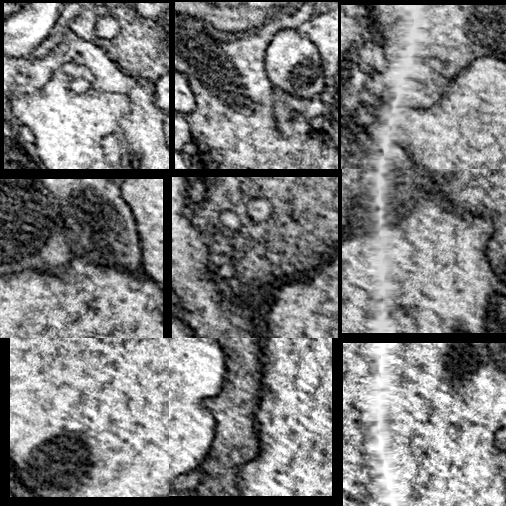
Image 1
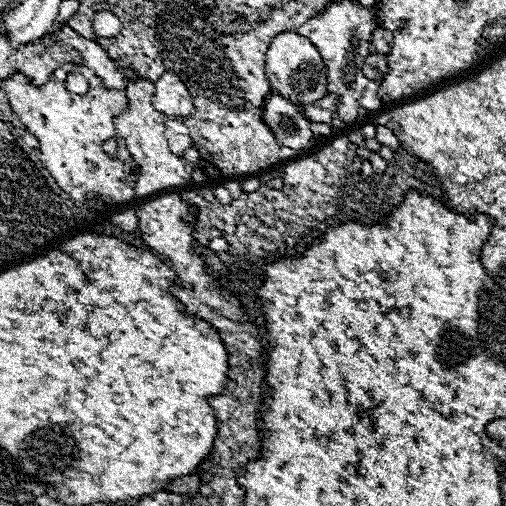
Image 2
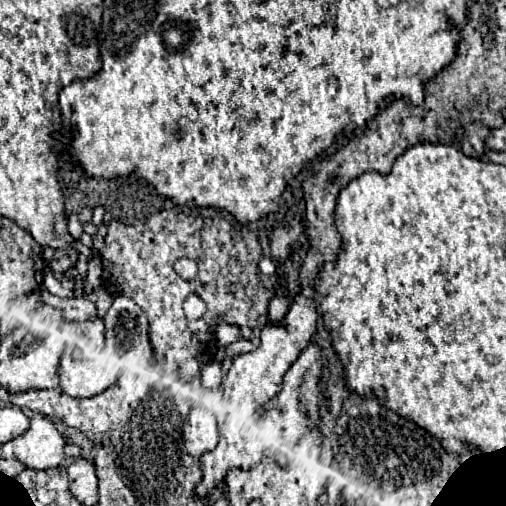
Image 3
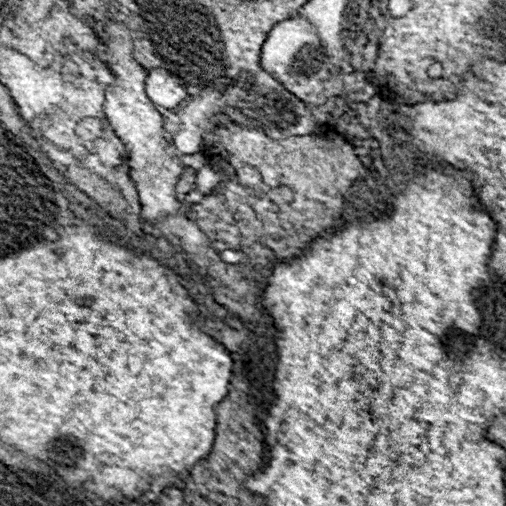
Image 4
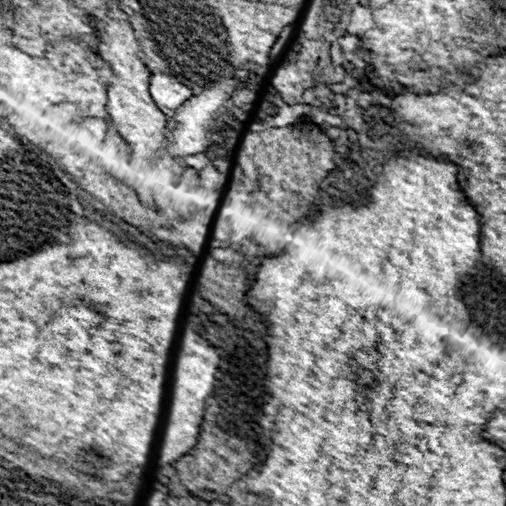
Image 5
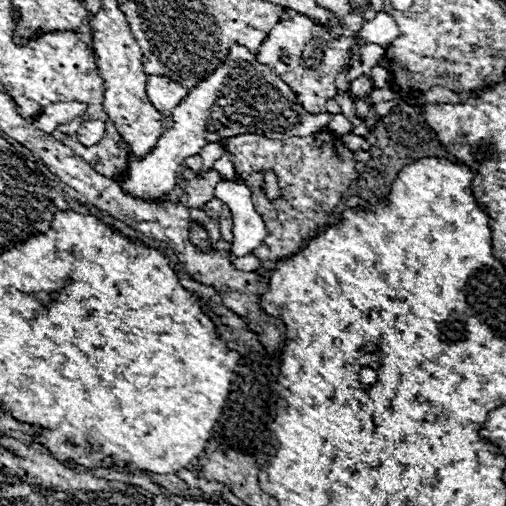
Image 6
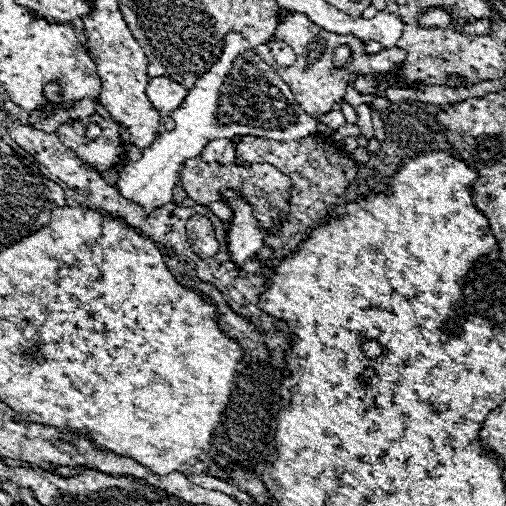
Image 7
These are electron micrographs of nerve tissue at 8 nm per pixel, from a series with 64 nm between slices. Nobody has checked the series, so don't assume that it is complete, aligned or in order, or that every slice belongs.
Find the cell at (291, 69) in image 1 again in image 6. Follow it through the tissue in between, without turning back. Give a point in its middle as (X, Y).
(315, 60)

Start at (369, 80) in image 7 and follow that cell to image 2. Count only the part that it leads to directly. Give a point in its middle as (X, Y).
(322, 112)

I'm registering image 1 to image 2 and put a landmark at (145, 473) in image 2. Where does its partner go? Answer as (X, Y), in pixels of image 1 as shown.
(158, 475)

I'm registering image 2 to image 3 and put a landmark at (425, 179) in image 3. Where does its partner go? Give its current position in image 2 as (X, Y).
(179, 425)

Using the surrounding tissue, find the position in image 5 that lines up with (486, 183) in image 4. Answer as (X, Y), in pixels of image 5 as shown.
(471, 177)

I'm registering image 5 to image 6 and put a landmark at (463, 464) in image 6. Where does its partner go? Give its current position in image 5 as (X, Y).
(462, 465)

